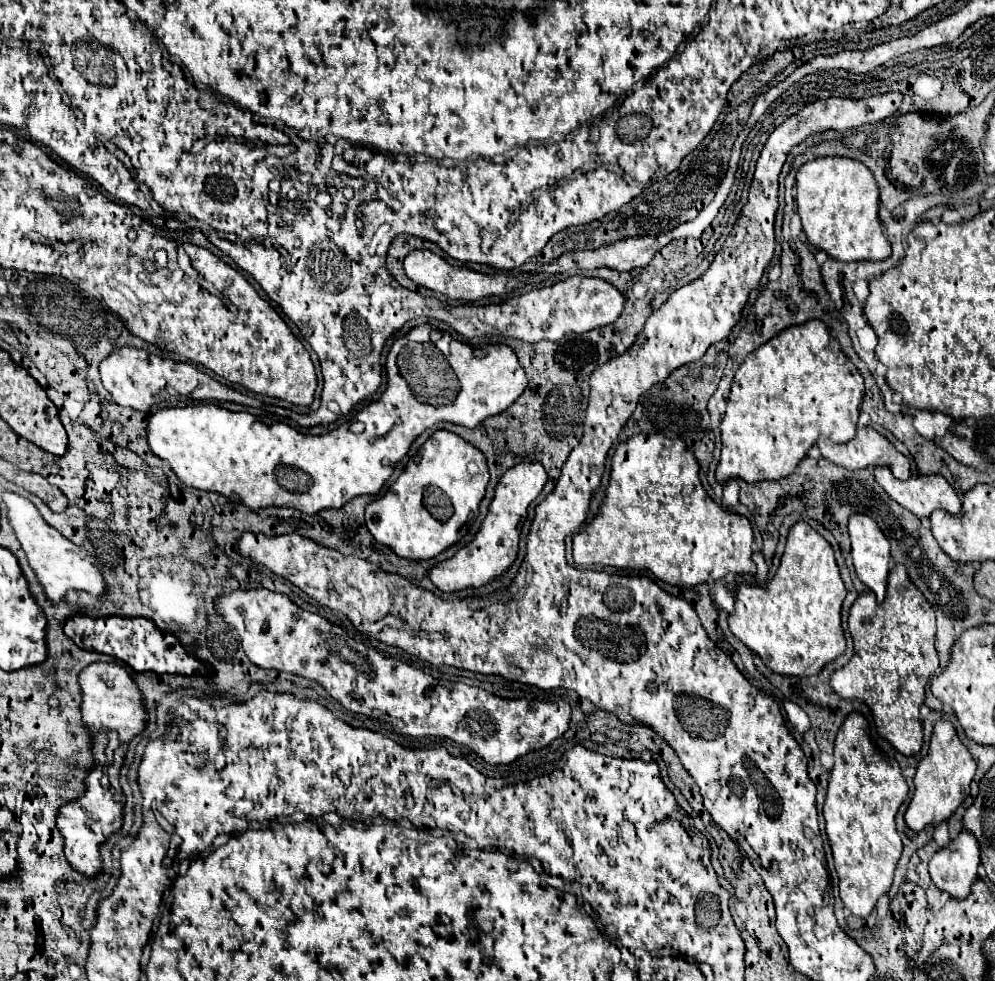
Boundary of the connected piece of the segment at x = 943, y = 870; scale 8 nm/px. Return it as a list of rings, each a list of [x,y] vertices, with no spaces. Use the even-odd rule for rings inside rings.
[[[961,831],[947,847],[941,847],[929,861],[933,883],[955,899],[969,895],[971,883],[977,879],[979,843],[969,831]]]

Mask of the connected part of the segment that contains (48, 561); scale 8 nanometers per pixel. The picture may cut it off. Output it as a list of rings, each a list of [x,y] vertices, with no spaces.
[[[5,493],[5,503],[9,507],[9,523],[15,529],[15,535],[27,555],[29,565],[37,573],[39,583],[47,591],[47,597],[51,601],[67,601],[69,591],[85,591],[97,599],[107,595],[107,583],[101,577],[101,571],[97,567],[95,555],[89,551],[73,545],[69,539],[65,539],[57,529],[53,529],[39,513],[39,509],[25,497],[19,497],[15,493]]]

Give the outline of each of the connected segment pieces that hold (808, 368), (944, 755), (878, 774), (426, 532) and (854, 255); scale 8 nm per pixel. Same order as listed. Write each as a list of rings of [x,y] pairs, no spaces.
[[[811,319],[803,325],[789,327],[775,335],[769,343],[757,347],[735,373],[727,411],[721,421],[721,461],[717,465],[717,481],[743,479],[757,483],[765,479],[781,479],[793,473],[797,463],[807,455],[813,443],[825,435],[835,443],[847,443],[855,435],[859,405],[863,399],[863,377],[857,367],[841,351],[837,339],[829,335],[825,323]]]
[[[937,721],[931,735],[929,753],[919,761],[917,773],[913,777],[915,791],[905,813],[905,823],[913,831],[923,831],[927,825],[937,825],[947,821],[969,795],[969,783],[973,775],[975,775],[975,761],[967,751],[967,747],[959,741],[955,727],[949,721]]]
[[[851,713],[849,719],[841,725],[841,731],[837,733],[835,739],[835,765],[829,773],[829,785],[827,785],[827,795],[825,795],[825,805],[823,805],[823,817],[825,817],[825,831],[829,837],[835,869],[839,875],[839,897],[843,905],[857,917],[867,917],[877,899],[889,891],[891,881],[893,881],[893,871],[895,865],[901,857],[901,837],[895,829],[895,813],[899,805],[903,803],[909,787],[907,781],[901,775],[899,765],[893,761],[883,759],[883,755],[877,751],[869,737],[869,723],[861,713]]]
[[[435,431],[435,435],[429,437],[427,443],[419,449],[417,457],[413,457],[407,463],[405,471],[389,487],[389,491],[381,499],[367,505],[365,525],[369,533],[377,539],[377,543],[393,549],[395,555],[409,561],[429,561],[465,537],[465,531],[461,529],[467,527],[467,523],[477,517],[479,503],[485,497],[487,483],[489,483],[489,471],[481,451],[477,451],[467,441],[461,441],[455,433]]]
[[[819,157],[807,161],[797,171],[797,215],[801,217],[801,227],[807,241],[821,251],[825,251],[831,259],[837,261],[883,261],[891,255],[891,245],[883,233],[883,225],[877,217],[879,209],[879,189],[873,179],[873,173],[855,159],[845,157]]]

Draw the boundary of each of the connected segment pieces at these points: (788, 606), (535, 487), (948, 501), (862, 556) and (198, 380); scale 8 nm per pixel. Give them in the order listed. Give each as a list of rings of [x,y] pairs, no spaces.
[[[799,521],[789,529],[781,565],[769,585],[737,585],[729,629],[743,645],[757,653],[771,671],[795,677],[817,675],[829,661],[845,651],[845,635],[841,629],[843,599],[845,585],[831,545],[815,529]]]
[[[519,463],[513,469],[509,469],[499,485],[495,487],[495,497],[489,507],[489,515],[485,517],[479,533],[475,539],[461,547],[449,561],[437,563],[429,571],[429,579],[445,593],[463,591],[467,587],[481,587],[487,585],[493,579],[503,577],[503,573],[513,565],[519,551],[519,535],[523,529],[523,523],[527,519],[529,505],[541,495],[543,485],[547,481],[547,473],[541,463]]]
[[[877,467],[873,475],[875,481],[891,495],[893,501],[909,509],[919,519],[929,517],[935,509],[945,509],[951,515],[955,515],[961,509],[959,495],[937,473],[911,475],[909,479],[899,481],[887,467]]]
[[[851,515],[847,529],[855,573],[877,595],[877,603],[881,603],[889,575],[889,541],[869,515]]]
[[[121,347],[113,351],[107,359],[101,361],[99,373],[103,379],[103,387],[111,393],[113,401],[123,407],[131,407],[137,411],[149,411],[153,405],[161,401],[183,401],[193,395],[195,389],[203,387],[203,399],[215,399],[215,401],[231,401],[231,403],[241,403],[241,405],[253,405],[253,397],[241,395],[239,391],[233,391],[207,373],[201,373],[189,363],[181,363],[169,357],[159,357],[153,353],[147,353],[143,349],[135,347]]]

